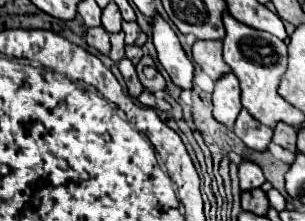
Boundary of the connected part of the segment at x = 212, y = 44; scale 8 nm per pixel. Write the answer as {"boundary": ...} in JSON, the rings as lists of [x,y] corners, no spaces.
{"boundary":[[[196,41],[192,47],[194,63],[202,67],[214,81],[230,73],[230,67],[222,59],[222,41]]]}

